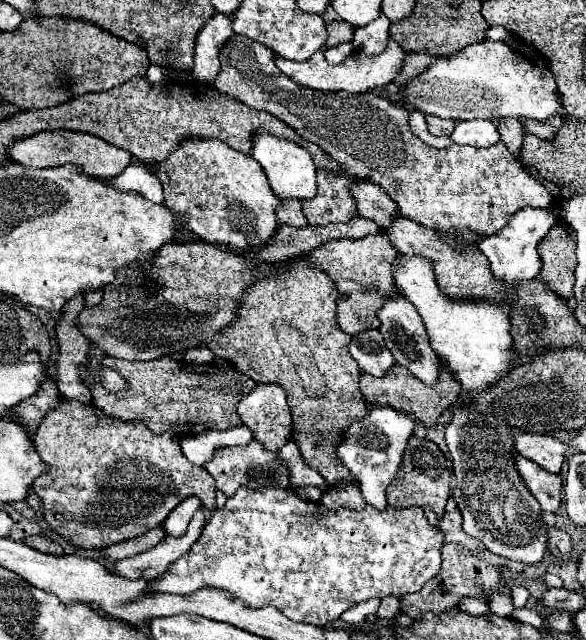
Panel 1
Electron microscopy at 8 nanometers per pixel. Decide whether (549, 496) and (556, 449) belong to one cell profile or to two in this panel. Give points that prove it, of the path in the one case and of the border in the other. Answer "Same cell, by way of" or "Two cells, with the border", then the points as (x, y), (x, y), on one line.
Two cells, with the border (516, 453), (526, 459), (530, 459), (530, 461), (540, 465), (542, 469), (550, 473), (559, 474)

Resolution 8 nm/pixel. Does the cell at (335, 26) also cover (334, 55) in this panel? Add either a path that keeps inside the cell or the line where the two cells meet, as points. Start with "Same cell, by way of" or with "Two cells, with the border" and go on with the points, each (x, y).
Two cells, with the border (324, 47), (336, 47), (336, 45), (339, 45), (340, 43), (352, 42)

